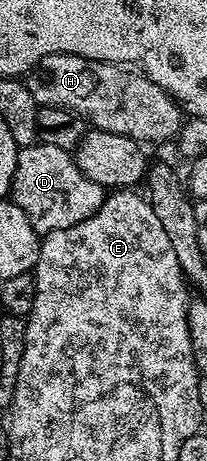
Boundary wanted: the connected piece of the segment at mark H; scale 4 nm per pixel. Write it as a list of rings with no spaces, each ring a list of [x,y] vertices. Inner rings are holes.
[[[49,55],[40,60],[30,74],[25,76],[26,87],[39,107],[63,107],[83,116],[93,130],[120,133],[129,139],[137,139],[143,145],[162,143],[179,134],[184,122],[184,112],[178,102],[156,81],[141,71],[120,63],[105,63],[103,59],[85,59],[79,55]]]

